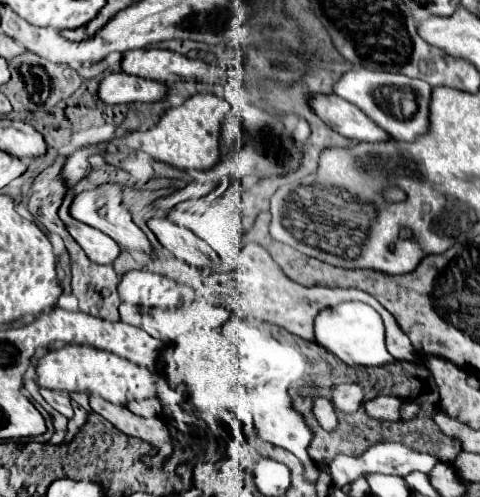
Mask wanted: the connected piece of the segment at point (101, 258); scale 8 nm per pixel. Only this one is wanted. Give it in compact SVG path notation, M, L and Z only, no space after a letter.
M65 201L65 209L59 209L57 213L59 213L59 219L65 223L65 229L69 231L69 235L81 245L81 249L87 253L91 261L101 265L109 265L115 261L115 257L119 255L119 245L111 237L107 237L105 233L89 225L73 221L67 211L67 201Z

